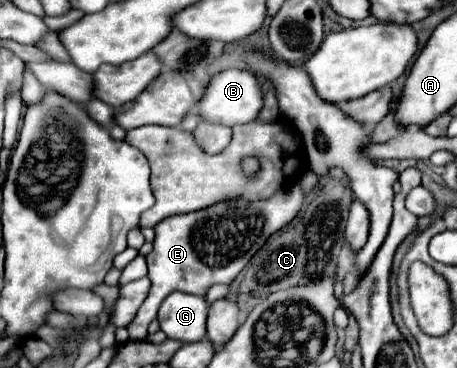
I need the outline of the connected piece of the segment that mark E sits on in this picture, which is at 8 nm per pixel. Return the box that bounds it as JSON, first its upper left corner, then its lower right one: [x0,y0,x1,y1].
[128,179,304,339]

